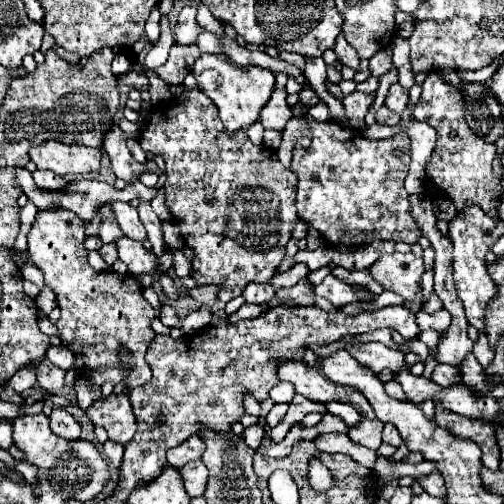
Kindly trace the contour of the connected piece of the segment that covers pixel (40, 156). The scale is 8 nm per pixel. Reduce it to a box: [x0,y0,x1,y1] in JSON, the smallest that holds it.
[28,141,102,175]

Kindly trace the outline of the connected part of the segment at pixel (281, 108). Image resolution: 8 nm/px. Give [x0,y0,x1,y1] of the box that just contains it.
[260,88,292,131]

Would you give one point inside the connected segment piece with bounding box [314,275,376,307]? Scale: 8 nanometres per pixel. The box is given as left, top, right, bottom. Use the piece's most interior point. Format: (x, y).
(338, 292)

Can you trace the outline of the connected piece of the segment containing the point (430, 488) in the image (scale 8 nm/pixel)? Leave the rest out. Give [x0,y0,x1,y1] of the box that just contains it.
[418,471,446,499]

